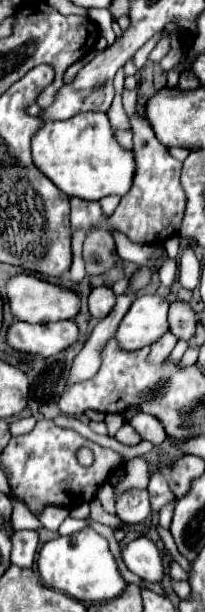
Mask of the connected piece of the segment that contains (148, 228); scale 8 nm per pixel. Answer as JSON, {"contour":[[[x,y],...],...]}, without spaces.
{"contour":[[[119,69],[114,78],[115,96],[107,115],[113,128],[132,129],[132,132],[134,132],[134,150],[132,150],[134,152],[134,162],[136,162],[134,184],[132,184],[130,192],[122,196],[118,208],[110,216],[106,216],[102,212],[98,202],[70,198],[70,226],[72,226],[72,230],[80,228],[86,234],[92,228],[102,228],[106,232],[122,232],[132,242],[138,242],[138,244],[162,244],[170,236],[178,234],[178,228],[180,228],[180,222],[182,222],[182,216],[184,216],[184,208],[186,208],[186,196],[184,196],[184,190],[180,186],[182,162],[172,158],[168,148],[162,146],[156,140],[156,136],[154,136],[152,128],[148,126],[148,122],[136,110],[136,90],[124,88],[124,80],[124,71]]]}

